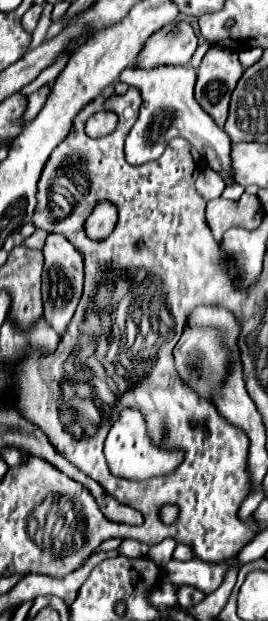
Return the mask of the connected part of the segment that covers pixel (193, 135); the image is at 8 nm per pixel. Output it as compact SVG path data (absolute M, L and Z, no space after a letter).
M161 66L153 70L139 70L139 68L125 68L119 76L119 82L135 86L141 90L143 106L141 114L131 128L127 142L125 142L125 158L129 164L143 164L149 160L157 160L163 150L167 148L171 138L183 136L199 152L206 163L223 178L227 184L235 184L231 172L231 140L223 128L215 124L215 120L197 104L193 96L195 86L195 70L185 66Z

